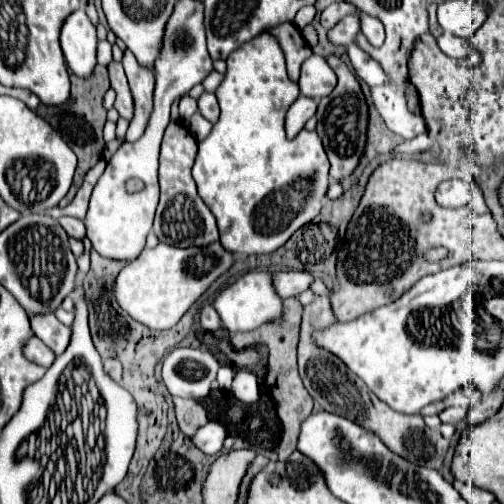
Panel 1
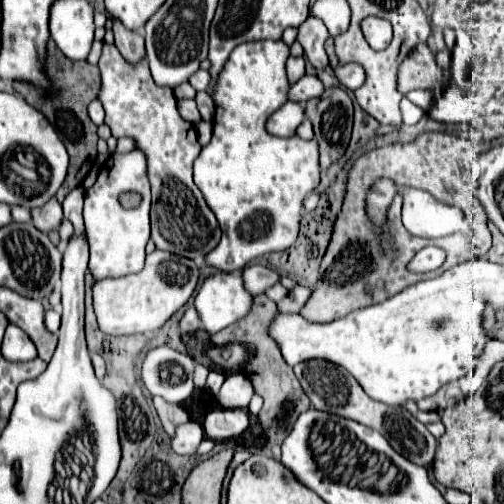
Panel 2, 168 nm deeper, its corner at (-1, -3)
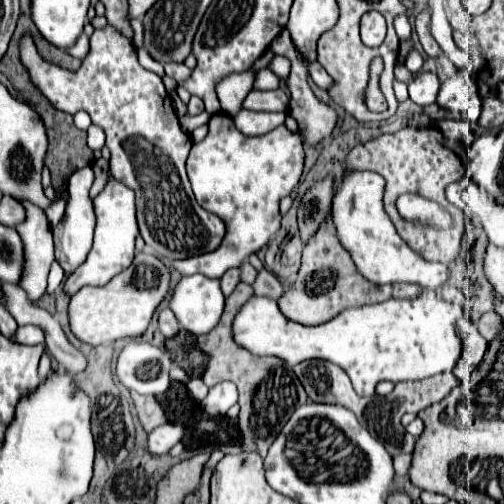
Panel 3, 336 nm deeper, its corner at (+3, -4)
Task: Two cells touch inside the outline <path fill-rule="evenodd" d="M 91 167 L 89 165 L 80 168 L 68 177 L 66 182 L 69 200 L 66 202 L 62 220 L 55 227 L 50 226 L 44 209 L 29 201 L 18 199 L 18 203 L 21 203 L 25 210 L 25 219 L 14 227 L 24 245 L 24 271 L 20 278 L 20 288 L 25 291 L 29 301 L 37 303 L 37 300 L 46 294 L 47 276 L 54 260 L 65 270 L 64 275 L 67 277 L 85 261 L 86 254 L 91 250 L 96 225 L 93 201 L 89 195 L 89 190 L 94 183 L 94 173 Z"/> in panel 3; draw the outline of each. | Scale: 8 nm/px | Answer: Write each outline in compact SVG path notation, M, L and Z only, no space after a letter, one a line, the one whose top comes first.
M85 166L76 172L73 172L71 177L67 179L67 191L69 192L69 200L66 202L66 210L55 227L52 227L54 256L55 260L65 270L65 277L72 274L78 265L85 261L86 254L91 250L91 245L94 239L94 229L96 225L96 216L93 207L93 201L89 195L89 190L94 183L94 173L92 166Z
M18 199L18 203L25 210L25 219L14 227L24 245L24 271L20 278L20 288L25 291L29 301L37 303L46 294L48 272L55 260L52 227L44 209L26 200Z

